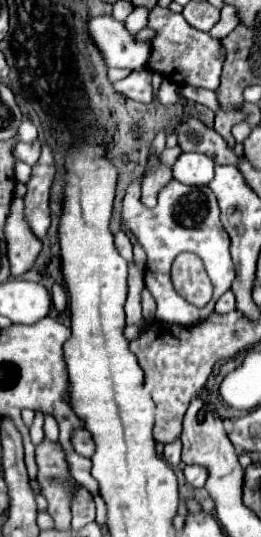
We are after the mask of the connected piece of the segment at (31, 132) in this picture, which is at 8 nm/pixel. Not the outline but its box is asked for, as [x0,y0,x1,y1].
[18,118,38,142]

